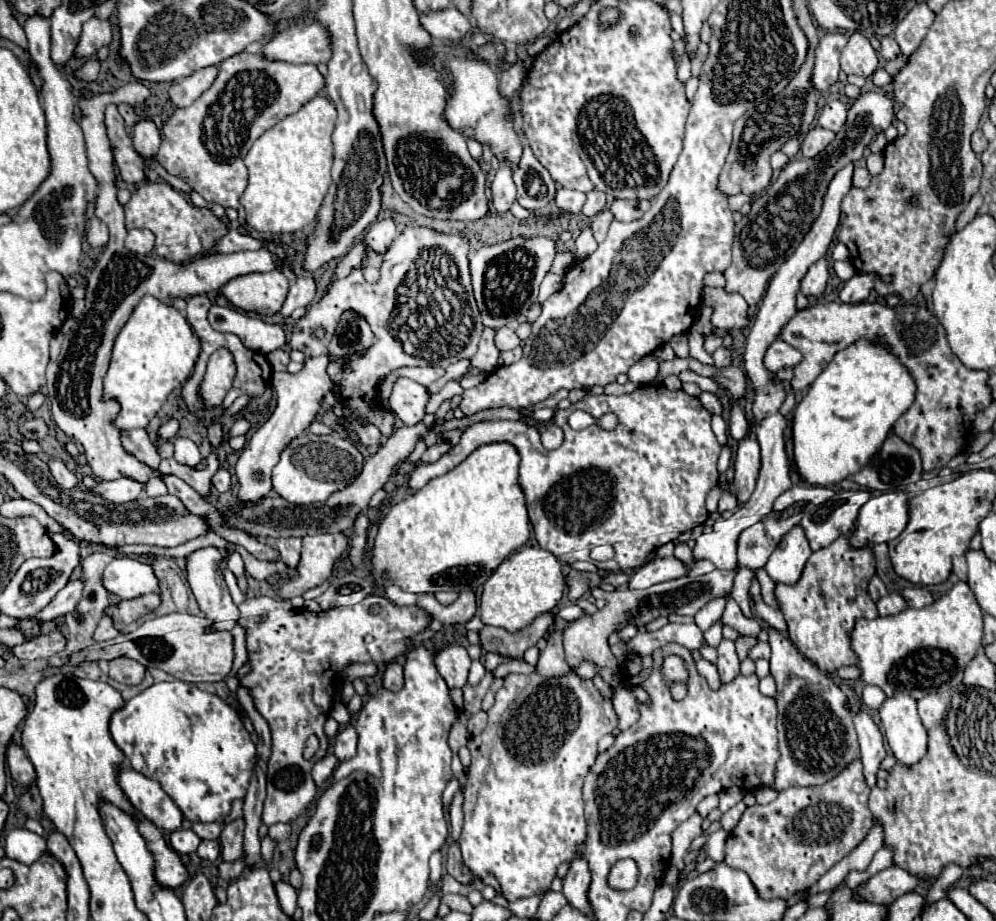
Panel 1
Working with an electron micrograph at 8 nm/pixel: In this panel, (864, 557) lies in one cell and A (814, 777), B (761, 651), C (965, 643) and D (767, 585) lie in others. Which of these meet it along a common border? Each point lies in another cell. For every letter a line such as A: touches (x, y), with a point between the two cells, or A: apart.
A: touches (807, 657)
B: apart
C: touches (850, 635)
D: touches (775, 596)

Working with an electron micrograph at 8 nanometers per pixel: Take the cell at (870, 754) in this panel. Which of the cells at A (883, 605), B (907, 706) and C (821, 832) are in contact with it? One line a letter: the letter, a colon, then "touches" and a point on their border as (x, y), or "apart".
A: apart
B: touches (882, 732)
C: touches (863, 773)

